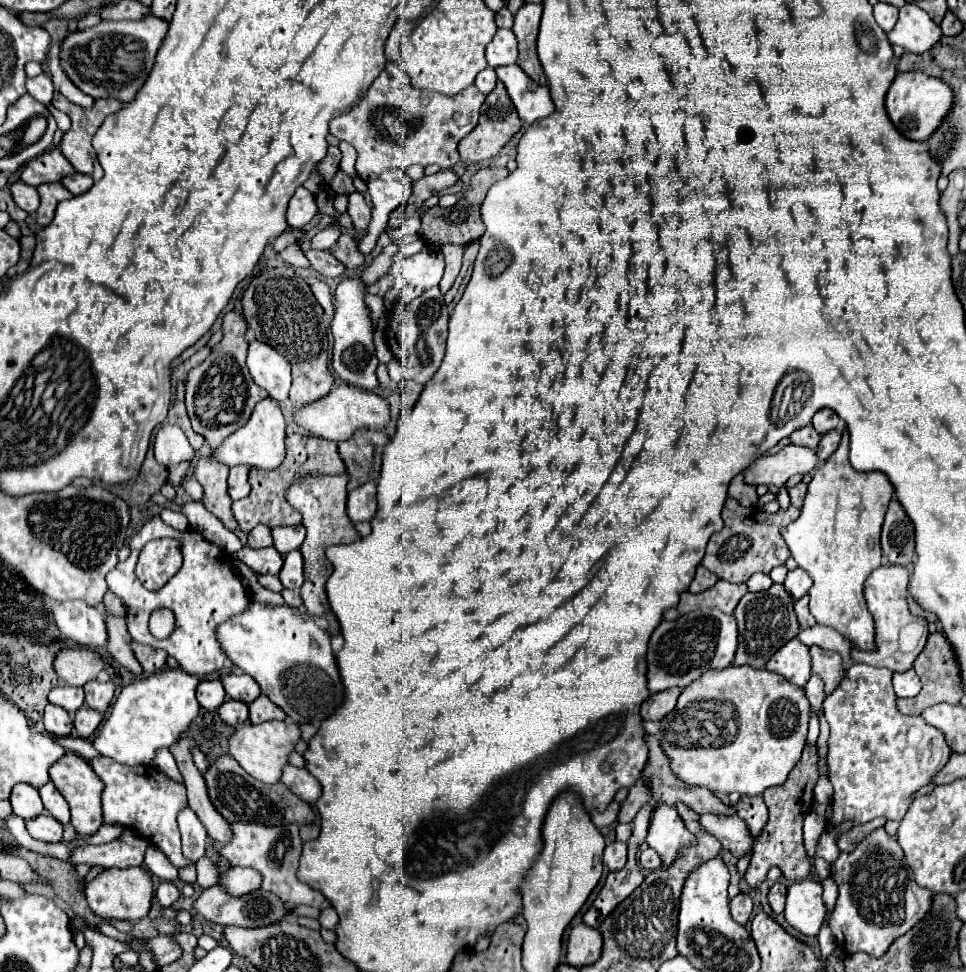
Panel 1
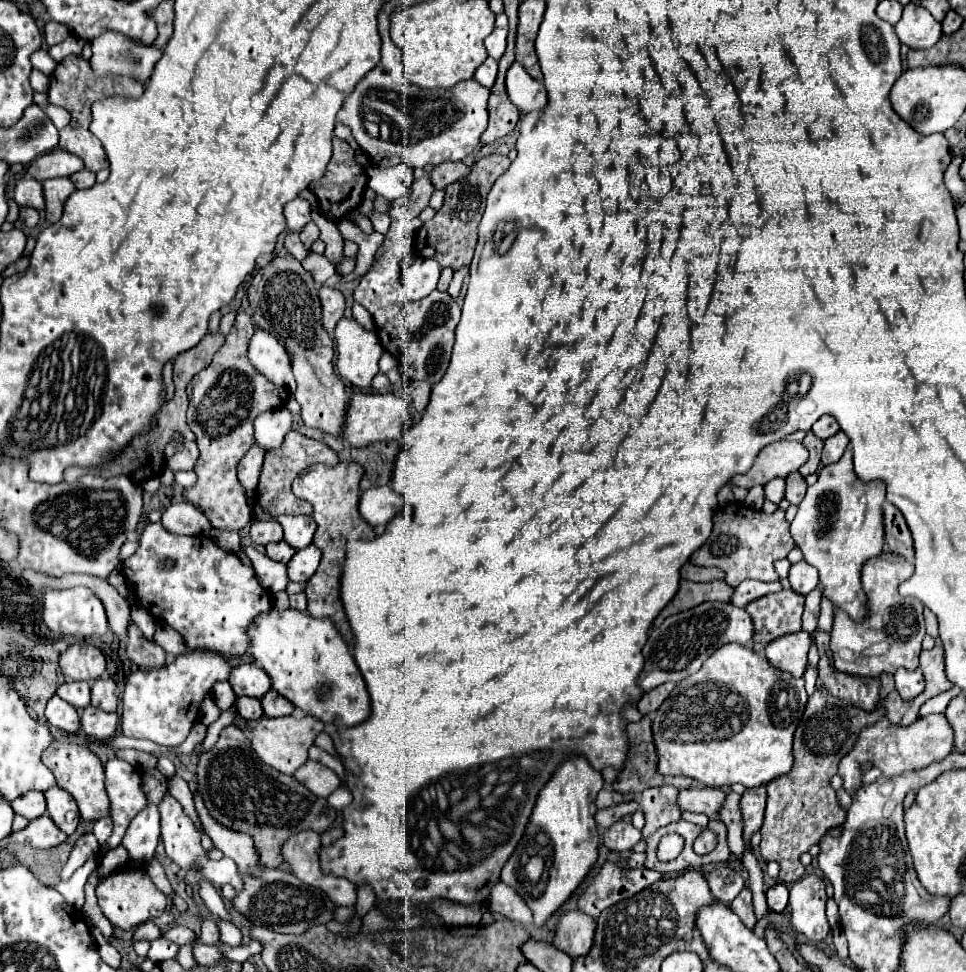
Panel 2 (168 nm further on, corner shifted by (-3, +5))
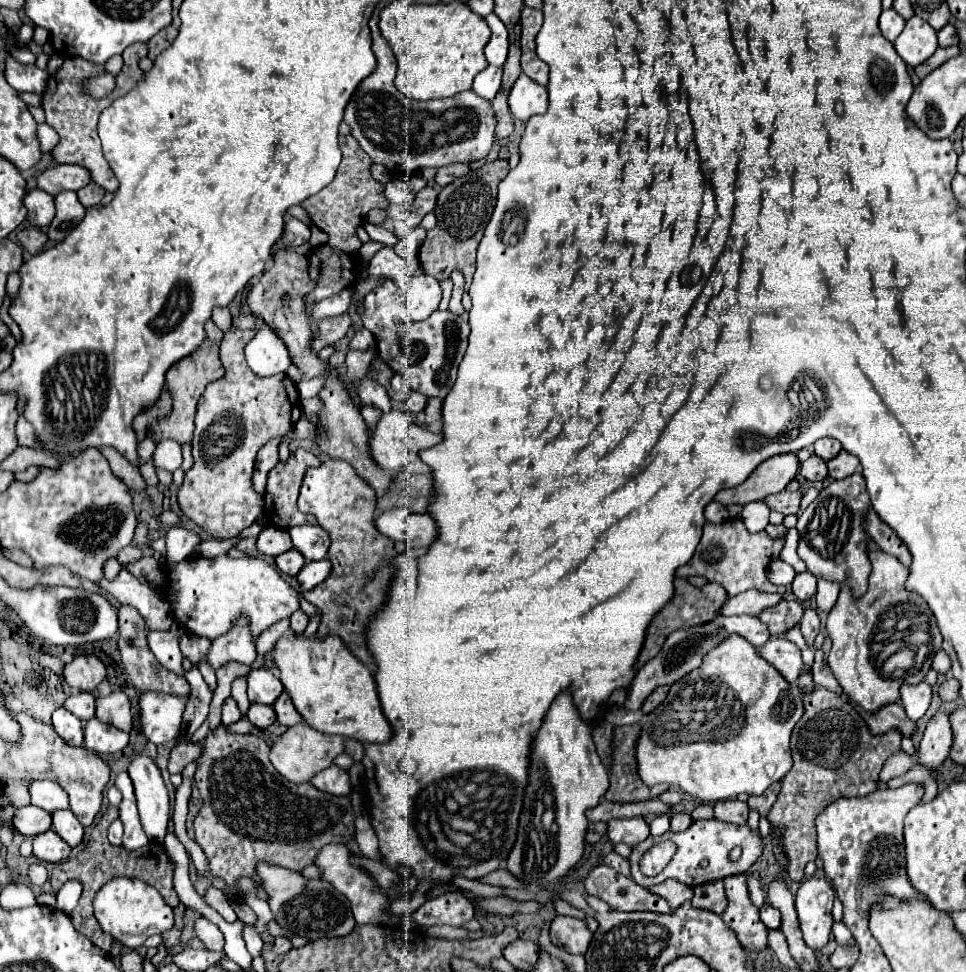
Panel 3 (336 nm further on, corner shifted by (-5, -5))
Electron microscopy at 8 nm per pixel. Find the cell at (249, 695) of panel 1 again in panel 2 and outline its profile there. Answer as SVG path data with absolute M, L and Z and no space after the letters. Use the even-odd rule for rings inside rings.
M243 663L235 667L229 675L229 683L237 697L255 697L261 699L271 689L271 679L263 669L259 669L253 663Z

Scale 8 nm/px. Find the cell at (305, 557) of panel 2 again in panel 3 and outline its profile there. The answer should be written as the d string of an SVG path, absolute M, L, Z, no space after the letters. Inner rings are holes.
M321 559L321 561L311 561L311 563L307 563L307 565L299 571L299 575L297 575L297 581L299 581L299 585L301 585L301 591L311 591L311 589L317 587L319 583L323 583L323 581L329 577L331 569L333 569L333 565L331 565L329 559Z

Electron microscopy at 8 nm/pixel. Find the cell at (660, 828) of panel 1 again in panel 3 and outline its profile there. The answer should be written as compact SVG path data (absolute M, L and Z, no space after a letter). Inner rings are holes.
M701 819L701 821L693 821L691 827L683 833L673 833L673 831L667 831L659 837L647 837L645 841L637 843L631 847L631 855L629 855L629 863L631 863L631 879L635 883L639 883L641 887L651 887L651 885L657 885L657 883L663 883L667 879L675 879L683 885L703 885L703 883L709 883L709 881L717 881L717 879L725 879L725 877L731 877L731 875L739 875L739 873L747 873L747 869L761 857L763 853L763 839L759 833L751 831L747 825L733 825L733 823L725 823L725 821L717 821L717 819ZM665 839L671 839L677 843L677 853L673 855L673 859L669 861L669 865L663 869L663 873L659 873L657 877L645 877L641 871L639 871L639 861L643 857L643 853L653 845L653 843L659 843L659 841L665 841ZM733 847L741 847L741 859L737 863L731 863L729 861L729 851ZM707 859L709 865L707 869L701 869L701 861Z

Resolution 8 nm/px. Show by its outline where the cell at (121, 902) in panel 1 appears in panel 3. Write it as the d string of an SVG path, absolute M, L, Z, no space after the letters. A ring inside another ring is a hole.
M117 877L105 883L93 899L93 911L101 929L113 935L121 945L129 949L141 947L145 939L151 935L163 935L175 923L173 909L163 901L157 889L141 879L129 879L129 877Z

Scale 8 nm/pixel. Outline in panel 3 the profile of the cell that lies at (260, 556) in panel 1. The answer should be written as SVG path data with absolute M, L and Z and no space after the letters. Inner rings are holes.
M291 549L291 551L285 551L285 553L277 555L277 557L275 557L275 563L277 563L277 567L279 567L283 573L295 577L295 575L301 571L301 567L305 565L305 557L303 557L297 549Z

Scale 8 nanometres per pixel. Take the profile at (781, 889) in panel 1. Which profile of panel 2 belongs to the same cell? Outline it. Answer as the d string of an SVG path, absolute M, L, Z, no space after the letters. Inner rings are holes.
M777 883L773 885L767 893L767 905L771 911L777 911L777 913L783 913L787 909L787 901L789 901L789 889L785 883Z

